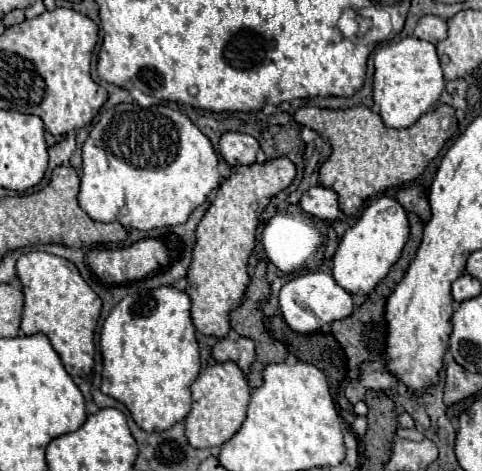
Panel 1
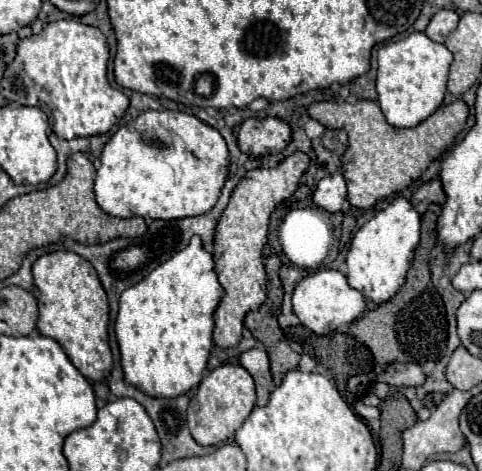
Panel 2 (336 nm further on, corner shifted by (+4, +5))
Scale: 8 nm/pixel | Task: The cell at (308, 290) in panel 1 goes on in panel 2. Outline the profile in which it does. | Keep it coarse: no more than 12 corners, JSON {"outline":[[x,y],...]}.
{"outline":[[342,272],[308,274],[292,294],[294,314],[330,334],[366,310]]}

